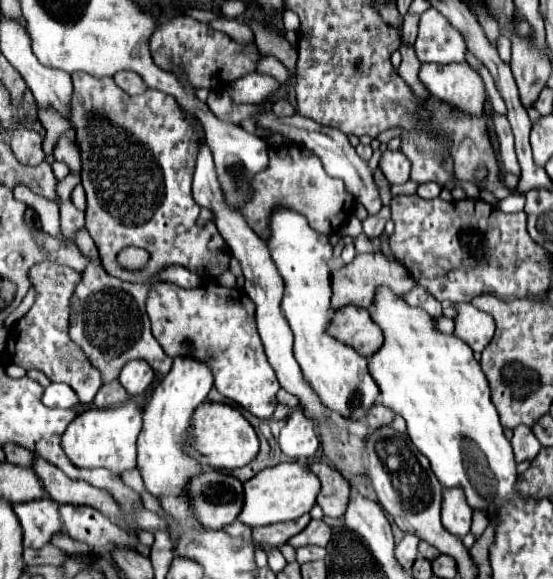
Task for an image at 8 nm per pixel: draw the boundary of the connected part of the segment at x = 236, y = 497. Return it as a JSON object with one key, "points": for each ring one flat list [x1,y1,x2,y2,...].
{"points":[[218,470,198,474,198,478,190,482,190,500,194,500,194,518,198,518,202,526,222,530,234,522,238,510,242,510,242,482]]}

